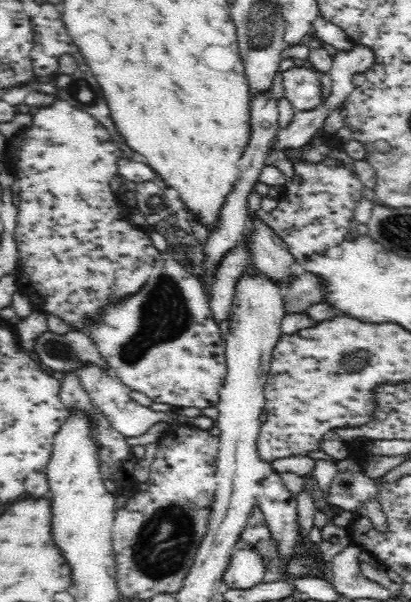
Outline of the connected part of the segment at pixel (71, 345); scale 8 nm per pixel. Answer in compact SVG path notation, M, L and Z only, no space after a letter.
M47 330L37 338L32 351L37 360L54 371L69 373L75 367L92 364L104 370L111 378L117 377L87 331L69 331L57 336Z

